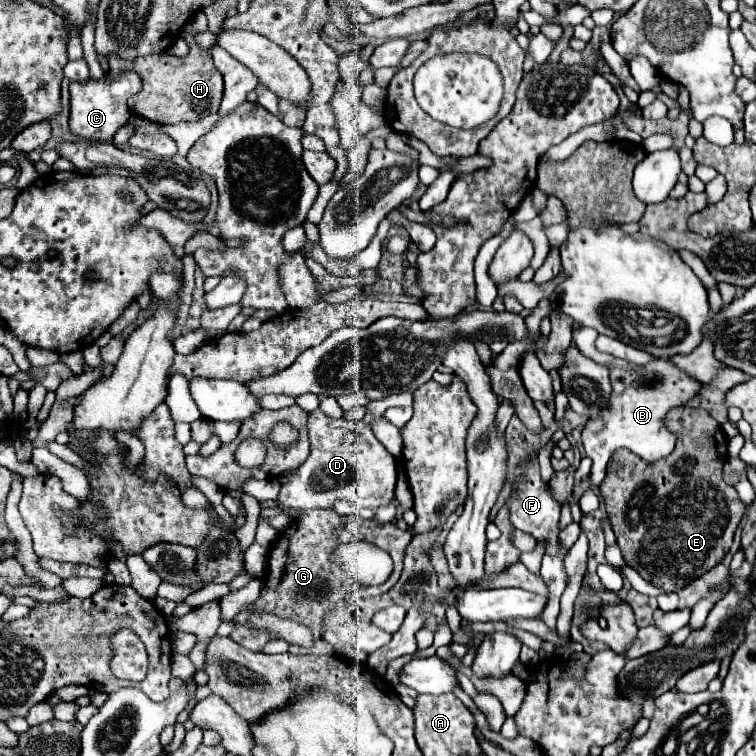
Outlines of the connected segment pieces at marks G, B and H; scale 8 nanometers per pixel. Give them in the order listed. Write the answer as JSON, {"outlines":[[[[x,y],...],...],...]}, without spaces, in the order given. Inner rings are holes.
{"outlines":[[[[311,510],[307,516],[301,518],[301,522],[293,522],[273,544],[271,552],[269,552],[269,572],[265,578],[265,586],[263,592],[259,596],[259,600],[251,606],[257,610],[275,610],[275,614],[279,616],[279,610],[287,610],[287,618],[293,622],[301,622],[305,626],[311,626],[313,632],[313,646],[311,648],[295,648],[295,654],[333,654],[333,646],[329,642],[325,642],[321,638],[321,624],[325,620],[325,614],[329,614],[335,606],[343,604],[345,600],[345,584],[343,578],[337,578],[335,572],[331,570],[331,552],[345,542],[355,542],[355,540],[367,540],[373,542],[375,546],[379,546],[381,550],[389,552],[389,556],[393,558],[393,568],[403,568],[403,552],[407,548],[407,544],[411,542],[411,532],[399,530],[395,524],[387,522],[387,524],[379,524],[375,520],[361,520],[359,516],[339,516],[333,510]]],[[[653,360],[641,372],[627,372],[611,368],[611,386],[613,394],[609,404],[587,424],[583,426],[583,446],[587,456],[593,460],[591,482],[601,484],[605,478],[605,468],[611,454],[619,448],[627,448],[645,462],[653,464],[667,458],[675,448],[675,436],[665,428],[665,414],[691,400],[699,392],[699,382],[691,376],[685,376],[679,368],[673,368],[667,360]]],[[[191,42],[189,48],[191,52],[187,54],[187,58],[175,58],[165,52],[157,56],[145,56],[145,60],[137,62],[109,60],[111,76],[125,70],[131,70],[141,76],[143,88],[129,98],[129,108],[133,114],[147,120],[159,120],[161,124],[179,124],[201,120],[203,116],[217,112],[223,96],[223,76],[209,60],[207,50],[199,48],[195,42]]]]}

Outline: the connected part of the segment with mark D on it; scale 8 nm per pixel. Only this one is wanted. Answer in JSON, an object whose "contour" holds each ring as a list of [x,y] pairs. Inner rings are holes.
{"contour":[[[319,408],[309,414],[307,422],[311,454],[297,470],[297,476],[281,486],[277,496],[279,508],[333,508],[337,500],[357,502],[365,508],[385,506],[395,496],[397,462],[387,448],[363,422],[347,422],[345,418],[327,418]]]}

